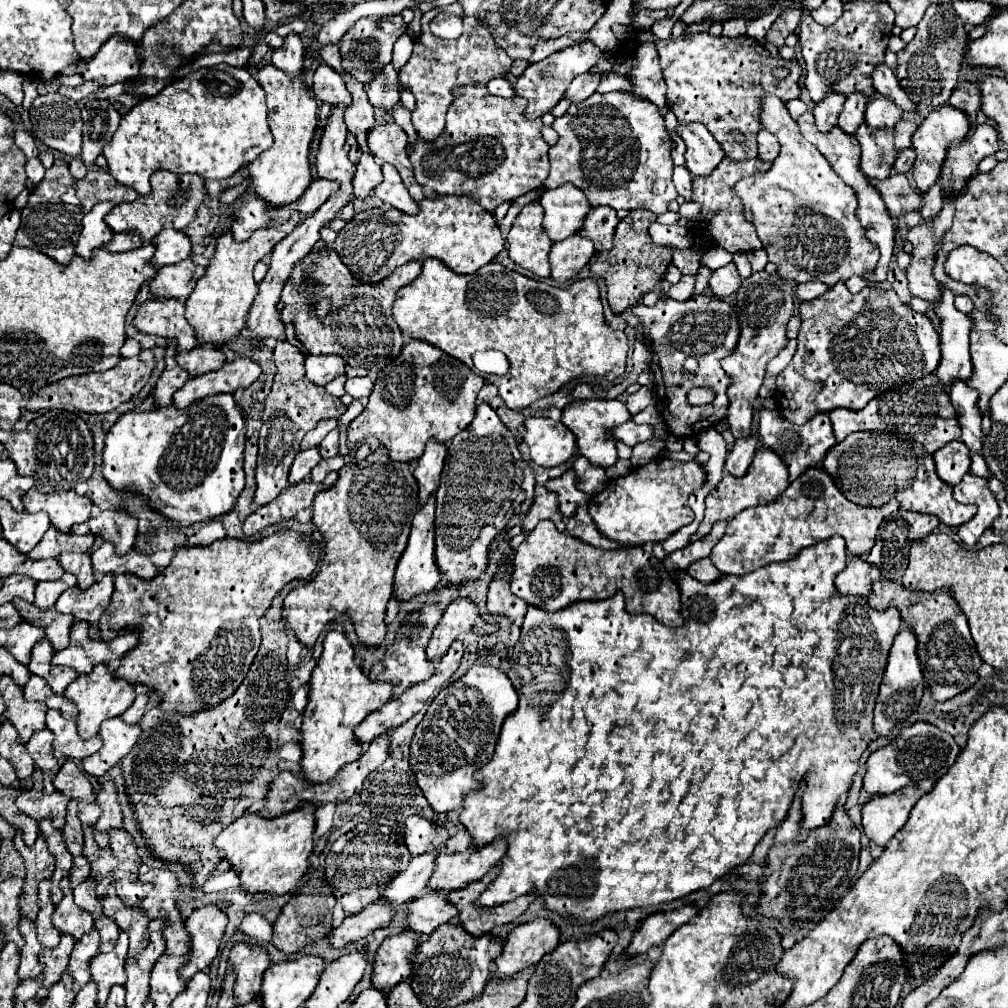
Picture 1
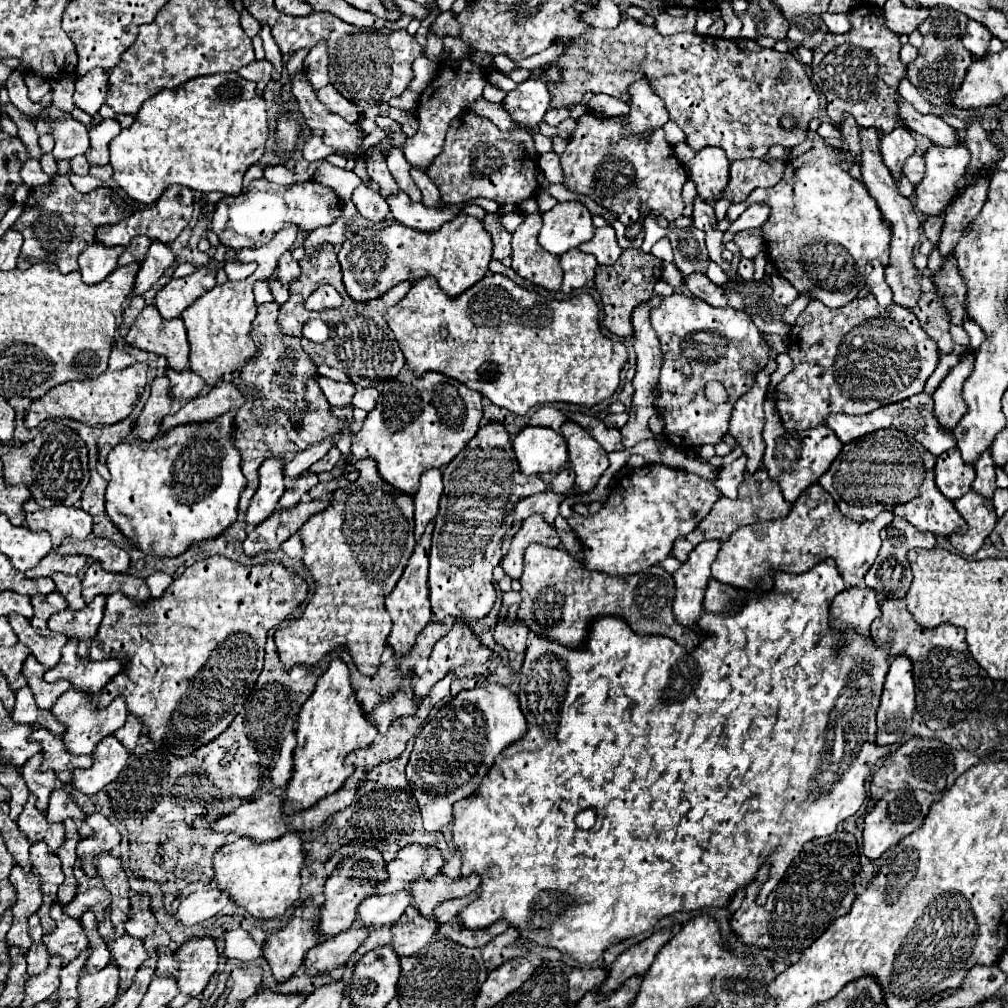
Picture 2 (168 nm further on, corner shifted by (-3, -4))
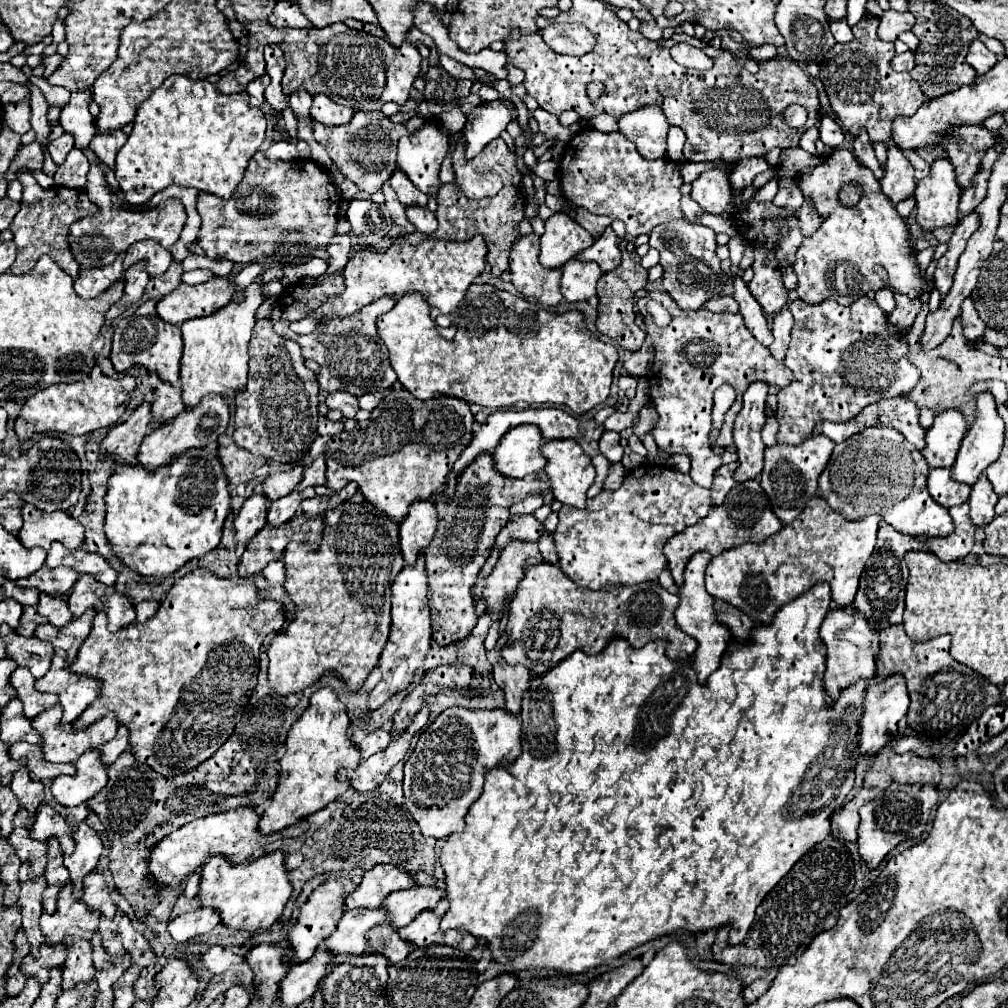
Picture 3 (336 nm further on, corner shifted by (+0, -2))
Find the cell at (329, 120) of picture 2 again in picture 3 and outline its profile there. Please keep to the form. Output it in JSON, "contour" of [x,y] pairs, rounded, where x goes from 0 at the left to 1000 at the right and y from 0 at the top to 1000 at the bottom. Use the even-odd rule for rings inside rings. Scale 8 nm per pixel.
{"contour":[[[355,110],[341,126],[321,126],[312,120],[313,140],[323,148],[337,172],[365,193],[379,189],[379,184],[393,170],[393,144],[399,134],[407,134],[407,130],[401,124],[389,122],[379,110]]]}

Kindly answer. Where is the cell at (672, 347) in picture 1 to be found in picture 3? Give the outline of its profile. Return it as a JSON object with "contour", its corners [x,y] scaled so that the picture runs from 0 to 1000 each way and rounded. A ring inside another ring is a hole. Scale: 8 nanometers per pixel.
{"contour":[[[649,289],[637,297],[633,297],[633,309],[639,314],[641,330],[649,338],[651,354],[649,362],[645,364],[643,370],[643,380],[645,380],[645,396],[647,402],[653,408],[653,420],[645,428],[649,434],[651,441],[659,445],[663,451],[679,449],[685,453],[685,473],[690,481],[694,483],[704,483],[708,475],[708,467],[716,461],[716,453],[708,449],[708,439],[704,438],[704,428],[706,424],[706,392],[708,388],[722,380],[730,386],[730,398],[720,408],[718,422],[712,430],[710,441],[722,443],[728,439],[726,436],[726,422],[730,416],[730,410],[736,404],[736,392],[748,378],[758,378],[762,382],[772,382],[780,384],[786,380],[786,368],[778,362],[772,360],[766,350],[742,332],[742,326],[738,324],[736,314],[730,311],[704,311],[702,307],[698,309],[675,309],[671,301],[667,301],[667,295],[659,289]],[[643,297],[649,297],[657,301],[665,313],[667,320],[663,324],[653,324],[645,313],[639,314],[639,303]]]}

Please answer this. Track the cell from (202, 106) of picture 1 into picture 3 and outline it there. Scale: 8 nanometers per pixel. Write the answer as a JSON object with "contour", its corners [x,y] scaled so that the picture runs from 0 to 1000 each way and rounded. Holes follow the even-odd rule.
{"contour":[[[181,74],[167,76],[139,106],[133,128],[115,156],[115,178],[129,205],[139,205],[167,184],[192,186],[228,197],[234,182],[242,176],[246,160],[258,148],[264,132],[264,116],[258,108],[246,106],[246,92],[218,94],[206,80],[190,80]]]}

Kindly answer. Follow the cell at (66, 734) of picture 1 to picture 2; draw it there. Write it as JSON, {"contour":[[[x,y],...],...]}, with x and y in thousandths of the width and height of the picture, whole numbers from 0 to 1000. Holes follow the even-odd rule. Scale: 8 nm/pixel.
{"contour":[[[41,721],[41,723],[35,723],[31,727],[31,733],[39,735],[43,739],[43,745],[45,745],[45,753],[41,757],[41,763],[53,763],[55,767],[59,765],[64,765],[64,763],[76,763],[76,761],[88,761],[92,757],[92,751],[90,749],[80,749],[80,751],[74,751],[66,745],[66,741],[63,739],[63,733],[59,729],[53,729],[49,723]]]}

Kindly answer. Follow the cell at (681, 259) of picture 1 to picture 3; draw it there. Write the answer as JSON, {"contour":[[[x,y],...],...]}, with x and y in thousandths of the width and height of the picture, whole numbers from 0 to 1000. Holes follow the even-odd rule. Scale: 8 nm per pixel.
{"contour":[[[714,295],[714,297],[706,297],[704,301],[700,301],[700,305],[708,311],[730,311],[732,309],[732,301],[726,295]]]}

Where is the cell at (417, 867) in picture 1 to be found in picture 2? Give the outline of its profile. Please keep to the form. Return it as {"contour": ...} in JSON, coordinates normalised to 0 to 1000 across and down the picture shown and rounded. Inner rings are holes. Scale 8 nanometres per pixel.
{"contour":[[[404,882],[384,888],[368,888],[356,898],[356,912],[362,920],[372,918],[388,918],[392,916],[400,904],[410,896],[410,888]]]}

